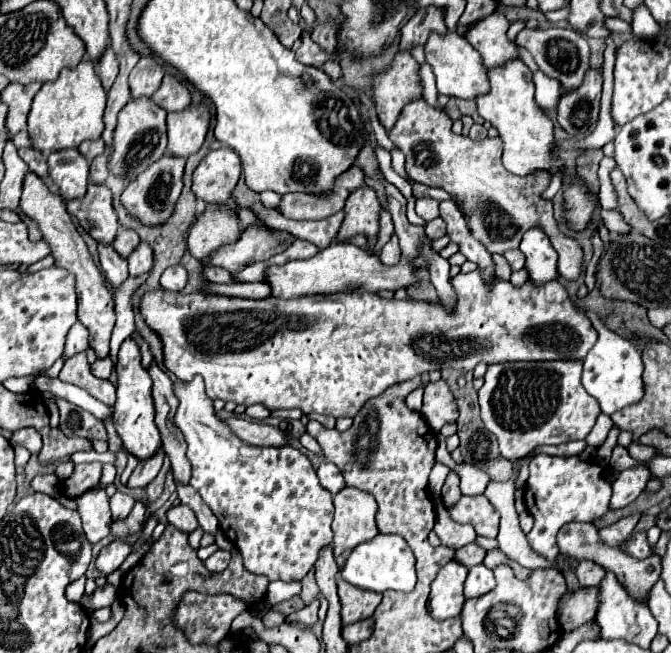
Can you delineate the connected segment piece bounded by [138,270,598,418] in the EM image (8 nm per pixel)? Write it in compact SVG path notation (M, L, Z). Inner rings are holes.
M478 270L470 274L458 274L454 280L454 290L458 292L458 312L454 316L446 316L438 304L426 304L426 302L416 302L416 300L386 300L380 298L378 294L366 294L366 292L340 292L340 294L330 294L330 296L314 296L314 298L302 298L302 300L278 300L278 298L262 298L262 300L252 300L252 298L236 298L236 296L214 296L214 294L182 294L182 292L166 292L166 290L152 290L146 292L140 298L138 310L142 314L142 320L148 324L150 330L154 330L164 346L164 366L180 380L180 382L190 382L196 374L204 378L206 384L206 394L216 400L222 398L224 402L232 400L236 404L264 404L270 410L278 408L300 408L304 414L328 414L328 416L350 416L354 418L362 404L368 398L378 396L384 392L388 386L394 386L402 380L408 380L410 376L432 372L432 370L444 370L444 368L454 368L466 374L468 370L474 370L478 362L484 364L494 364L494 362L512 362L512 360L584 360L588 350L594 346L598 332L592 328L590 320L574 306L570 300L566 288L560 282L554 284L544 284L542 288L530 286L530 282L522 288L514 288L506 280L494 280L494 288L486 288L482 284L482 278L478 276Z

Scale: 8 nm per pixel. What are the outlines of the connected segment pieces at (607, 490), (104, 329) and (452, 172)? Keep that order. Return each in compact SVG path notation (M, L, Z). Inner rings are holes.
M536 454L530 462L530 478L526 482L526 492L524 492L526 508L530 510L530 514L536 520L532 532L528 534L530 546L536 552L540 552L542 556L546 556L548 560L554 560L556 558L556 534L558 534L558 530L568 522L586 522L586 518L590 522L590 518L600 518L602 514L608 512L610 496L612 496L612 488L604 480L602 468L596 462L582 462L578 456L558 458L558 456L548 456L548 454Z
M30 172L30 174L26 174L26 180L24 180L20 208L24 210L24 214L28 218L38 222L44 240L52 248L52 256L56 258L56 266L62 266L62 268L66 268L68 272L72 272L76 276L78 320L90 332L90 348L96 352L98 358L106 358L110 354L110 336L112 336L112 328L114 328L114 322L116 322L114 298L112 298L112 292L106 286L104 276L100 274L98 266L94 264L94 260L92 260L92 256L86 248L86 242L82 240L80 232L76 230L76 226L74 226L74 222L72 222L72 218L66 210L66 204L62 200L62 196L52 192L50 186L42 178L38 178Z
M414 100L406 104L396 128L392 128L392 132L388 134L390 140L406 156L406 174L414 182L432 188L444 188L446 192L456 196L464 210L464 216L468 218L472 236L486 244L492 254L504 254L510 248L518 248L526 230L542 228L560 256L560 276L564 280L578 280L582 274L584 252L574 238L558 230L552 202L540 196L548 188L550 178L546 178L544 172L514 178L514 174L506 172L506 168L502 166L502 140L484 138L480 142L474 142L466 136L454 134L450 128L452 120L448 118L448 114L428 106L426 100Z

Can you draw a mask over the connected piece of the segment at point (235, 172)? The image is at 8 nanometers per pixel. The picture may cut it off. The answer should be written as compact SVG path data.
M230 148L212 150L194 170L192 192L208 204L224 204L240 178L238 154Z

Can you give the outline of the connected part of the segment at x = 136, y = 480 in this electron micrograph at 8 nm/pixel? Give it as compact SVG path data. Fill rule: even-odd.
M158 450L156 456L152 456L150 460L142 460L140 466L132 472L132 476L128 480L128 488L144 488L144 486L148 486L156 478L156 474L160 472L162 458L164 458L164 454L162 454L162 450Z

